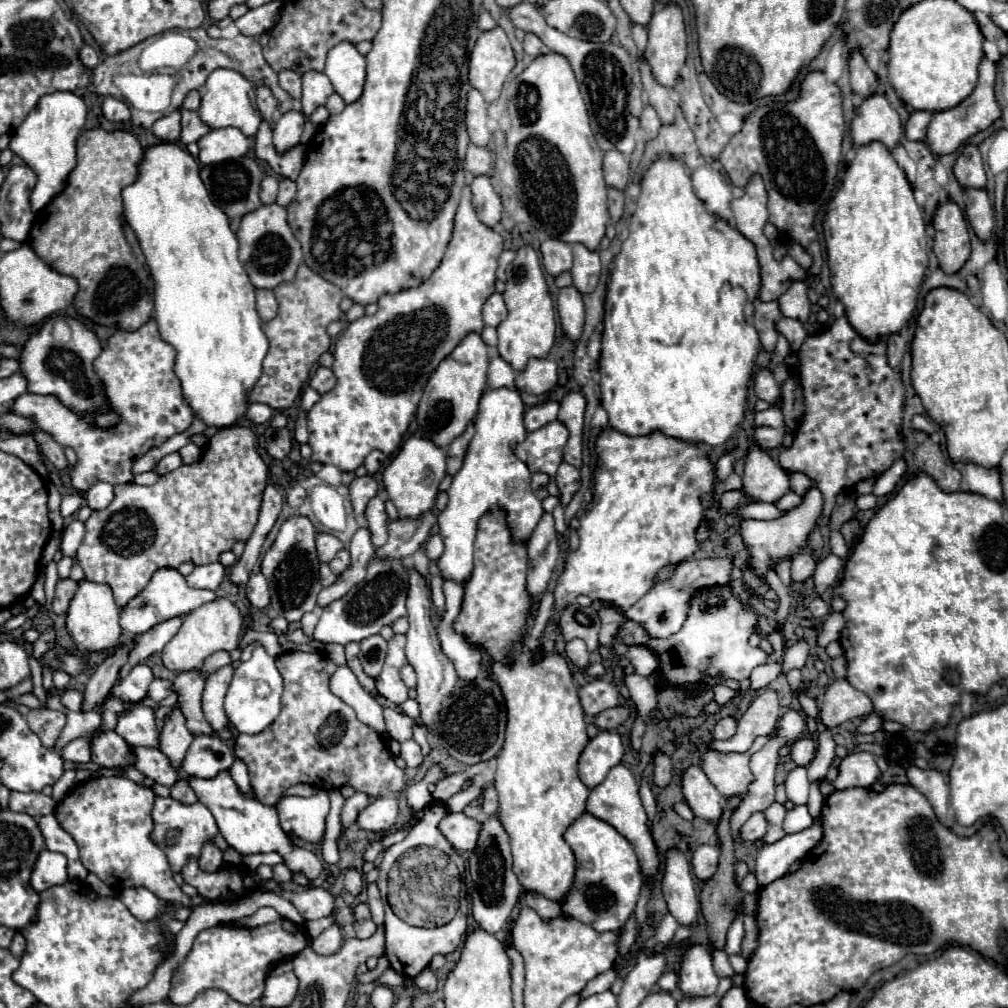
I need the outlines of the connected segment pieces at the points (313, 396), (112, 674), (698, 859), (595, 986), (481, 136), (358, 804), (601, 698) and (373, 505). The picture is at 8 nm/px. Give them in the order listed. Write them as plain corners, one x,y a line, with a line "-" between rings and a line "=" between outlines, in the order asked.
306,388
304,394
302,394
302,398
300,398
300,410
308,412
318,400
320,400
320,394
316,390
312,390
312,388
=
130,640
128,644
122,644
114,650
114,654
110,654
110,658
106,658
92,674
86,692
84,692
84,706
82,710
92,710
96,708
96,704
100,700
106,698
108,690
116,684
118,680
118,672
122,668
122,664
126,664
126,656
130,654
130,648
134,648
134,640
=
700,844
694,850
694,854
692,854
692,868
694,868
694,874
700,880
708,880
716,872
718,854
720,854
720,848
718,846
710,846
710,844
=
616,968
610,970
610,972
604,972
604,974
600,974
600,976
596,976
596,978
590,980
590,984
586,984
586,988
580,992
580,1000
582,1000
582,998
586,1000
586,998
590,998
590,996
594,996
594,994
598,994
598,992
608,990
614,980
616,980
=
470,88
468,92
468,104
466,104
466,128
470,142
476,146
486,146
490,142
490,130
488,130
488,106
484,96
=
356,792
352,798
346,800
344,808
342,808
342,830
346,830
348,826
352,826
358,818
358,812
362,812
362,808
366,808
366,804
370,802
370,798
362,792
=
592,680
580,688
580,702
586,712
586,718
592,720
600,712
614,708
618,704
618,690
614,684
604,680
=
374,496
366,508
366,524
368,524
368,532
372,536
372,544
376,548
380,548
386,538
388,538
388,516
386,516
386,510
384,510
384,502
382,498

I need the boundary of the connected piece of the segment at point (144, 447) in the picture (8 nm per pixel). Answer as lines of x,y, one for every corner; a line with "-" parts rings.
150,318
140,330
116,330
102,354
94,360
94,372
98,372
102,388
106,388
110,408
114,408
120,418
114,428
90,428
78,412
70,412
70,408
58,404
54,396
34,396
32,392
16,398
14,414
34,418
42,432
50,432
58,444
74,448
78,460
72,468
72,486
78,492
88,492
96,482
132,482
132,464
150,448
158,448
174,434
184,432
194,420
194,412
190,404
186,404
180,380
174,374
174,362
176,350
160,338
156,320

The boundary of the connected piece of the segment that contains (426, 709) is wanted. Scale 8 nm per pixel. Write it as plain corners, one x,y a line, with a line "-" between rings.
410,568
410,592
408,592
406,606
408,606
408,622
410,622
410,628
406,632
406,638
408,638
406,658
408,658
408,664
418,674
418,686
416,686
418,698
416,698
416,702
420,706
420,722
430,732
434,732
438,712
442,708
442,700
446,700
452,694
452,690
458,682
458,676
456,676
456,670
454,670
452,662
442,654
440,642
436,638
436,628
434,628
434,622
430,618
432,616
432,602
430,602
430,596
428,596
428,584
412,568

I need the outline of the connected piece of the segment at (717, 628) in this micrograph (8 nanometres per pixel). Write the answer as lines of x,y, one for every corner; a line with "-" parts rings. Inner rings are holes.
714,586
694,594
682,630
672,634
670,638
650,638
642,630
642,626
634,622
626,622
618,630
618,636
624,644
644,644
654,652
660,660
660,674
664,682
674,686
688,686
690,690
694,690
704,674
716,676
718,672
724,672
734,680
744,680
756,666
766,662
768,654
764,654
760,648
748,646
748,638
754,628
756,614
752,610
746,610
746,606
742,606
734,598
730,586

